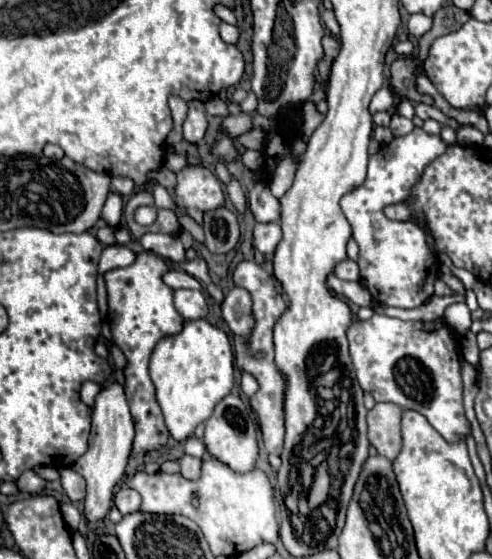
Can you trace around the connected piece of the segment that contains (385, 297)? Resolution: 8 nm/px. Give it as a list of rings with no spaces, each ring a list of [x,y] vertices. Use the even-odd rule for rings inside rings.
[[[415,127],[409,135],[395,137],[369,157],[367,179],[361,187],[353,189],[341,199],[343,213],[353,227],[353,239],[359,245],[361,283],[369,289],[375,301],[413,309],[433,295],[439,261],[431,255],[425,233],[415,221],[391,221],[383,215],[385,205],[403,203],[411,199],[411,189],[419,183],[423,169],[447,149],[439,135],[429,135]]]

